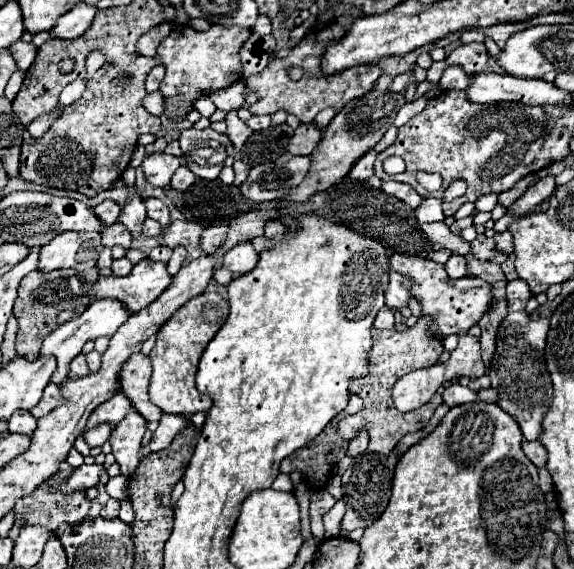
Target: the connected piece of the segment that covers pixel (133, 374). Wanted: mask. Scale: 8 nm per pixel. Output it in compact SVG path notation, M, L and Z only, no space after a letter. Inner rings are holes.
M141 352L133 354L133 358L129 358L121 368L123 394L131 400L133 408L147 422L153 422L153 420L159 420L163 412L149 400L149 394L147 394L149 376L151 376L151 362L149 362L149 356L145 356Z

